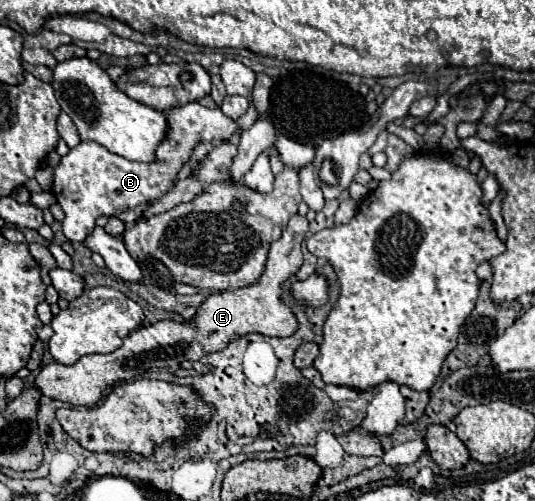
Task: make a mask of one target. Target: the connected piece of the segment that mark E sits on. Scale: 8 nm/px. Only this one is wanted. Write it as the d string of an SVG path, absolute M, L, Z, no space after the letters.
M295 214L287 228L283 230L283 236L271 244L269 258L265 264L265 272L259 282L231 290L231 292L219 292L209 296L203 306L199 308L199 316L193 322L173 322L173 320L161 320L151 326L137 328L133 334L129 334L123 340L123 346L109 352L109 354L89 354L83 356L73 366L63 366L57 362L45 364L41 372L35 376L35 388L53 400L61 400L73 406L93 406L103 396L103 390L107 386L113 386L121 380L131 380L137 376L143 376L147 368L165 368L165 366L177 366L185 360L201 360L205 354L221 350L231 340L245 336L249 332L259 332L265 336L291 336L297 330L297 320L289 306L281 302L281 284L291 274L295 274L303 262L301 244L309 232L309 222L305 216Z

